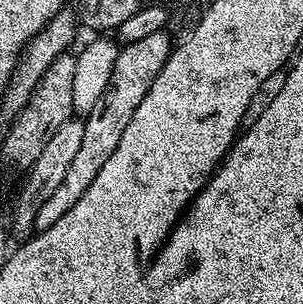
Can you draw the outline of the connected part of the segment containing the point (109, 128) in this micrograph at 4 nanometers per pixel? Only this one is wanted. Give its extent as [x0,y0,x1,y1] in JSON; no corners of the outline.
[36,32,173,231]

